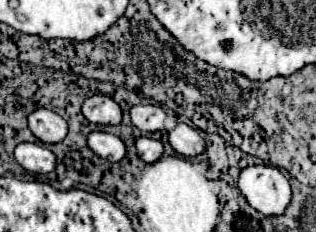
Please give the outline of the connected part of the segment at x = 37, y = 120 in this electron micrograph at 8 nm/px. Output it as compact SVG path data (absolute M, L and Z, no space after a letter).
M40 108L34 110L28 116L28 128L32 130L32 134L44 142L44 144L56 144L62 142L66 132L68 132L68 124L64 118L60 118L56 112Z

